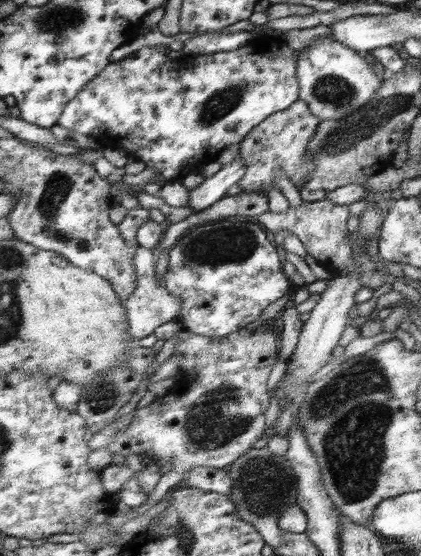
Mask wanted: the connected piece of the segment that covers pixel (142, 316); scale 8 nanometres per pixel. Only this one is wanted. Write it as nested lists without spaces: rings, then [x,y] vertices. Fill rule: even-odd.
[[[139,245],[135,252],[135,265],[137,269],[137,287],[133,295],[123,301],[129,323],[129,337],[135,341],[143,337],[149,337],[155,333],[155,329],[167,321],[176,320],[182,309],[182,300],[169,293],[165,287],[165,281],[156,277],[156,265],[152,249]]]

